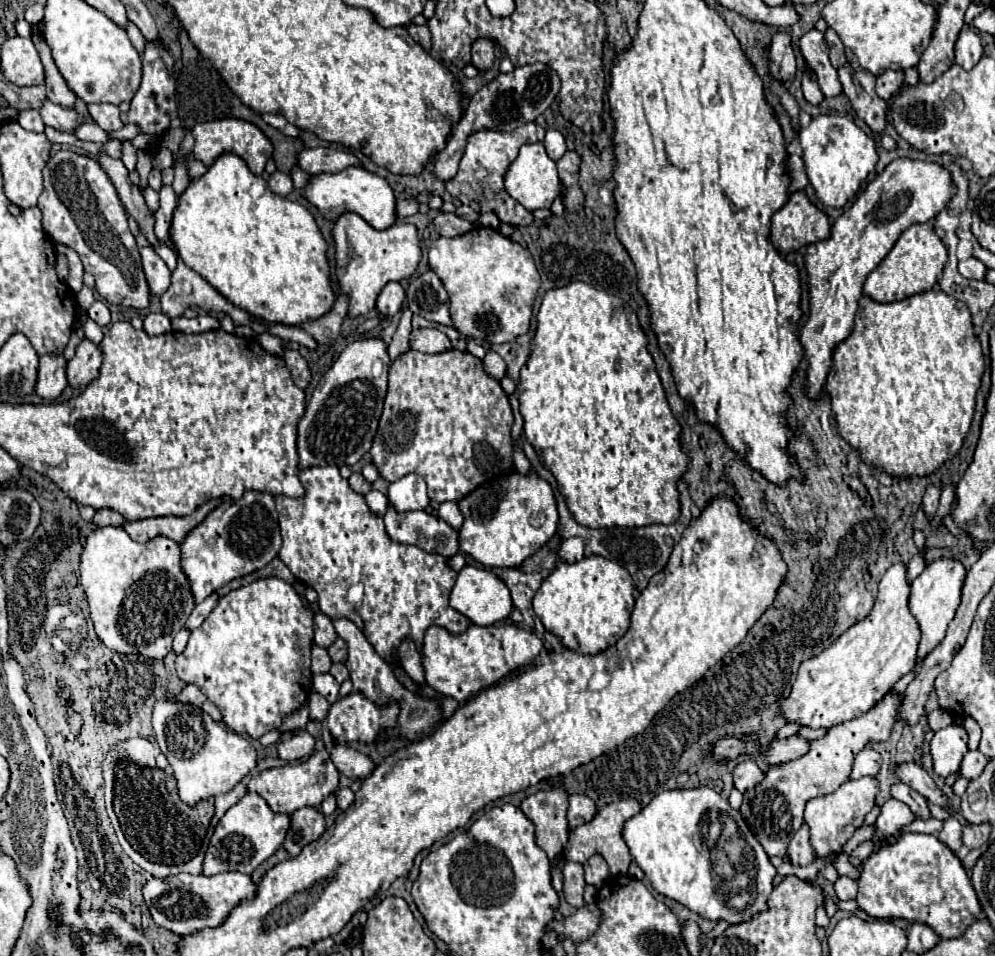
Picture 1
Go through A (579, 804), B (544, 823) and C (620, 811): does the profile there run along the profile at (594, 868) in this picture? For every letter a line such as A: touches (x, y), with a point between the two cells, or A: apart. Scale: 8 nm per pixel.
A: apart
B: apart
C: touches (603, 860)

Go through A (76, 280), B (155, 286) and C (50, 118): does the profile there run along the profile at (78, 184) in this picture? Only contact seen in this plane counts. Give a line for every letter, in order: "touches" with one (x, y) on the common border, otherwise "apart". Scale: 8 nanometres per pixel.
A: touches (74, 251)
B: touches (144, 272)
C: apart

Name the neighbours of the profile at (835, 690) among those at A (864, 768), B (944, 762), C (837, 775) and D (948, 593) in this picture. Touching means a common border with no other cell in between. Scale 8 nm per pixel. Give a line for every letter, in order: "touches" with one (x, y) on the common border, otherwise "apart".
A: apart
B: apart
C: touches (862, 714)
D: touches (916, 621)

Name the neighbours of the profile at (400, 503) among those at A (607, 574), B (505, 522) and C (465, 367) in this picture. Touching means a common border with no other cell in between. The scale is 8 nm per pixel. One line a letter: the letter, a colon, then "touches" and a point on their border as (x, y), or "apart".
A: apart
B: apart
C: touches (418, 475)

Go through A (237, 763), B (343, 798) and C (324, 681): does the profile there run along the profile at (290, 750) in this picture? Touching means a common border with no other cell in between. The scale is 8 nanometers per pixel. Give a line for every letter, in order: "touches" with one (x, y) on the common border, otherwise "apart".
A: apart
B: apart
C: apart

